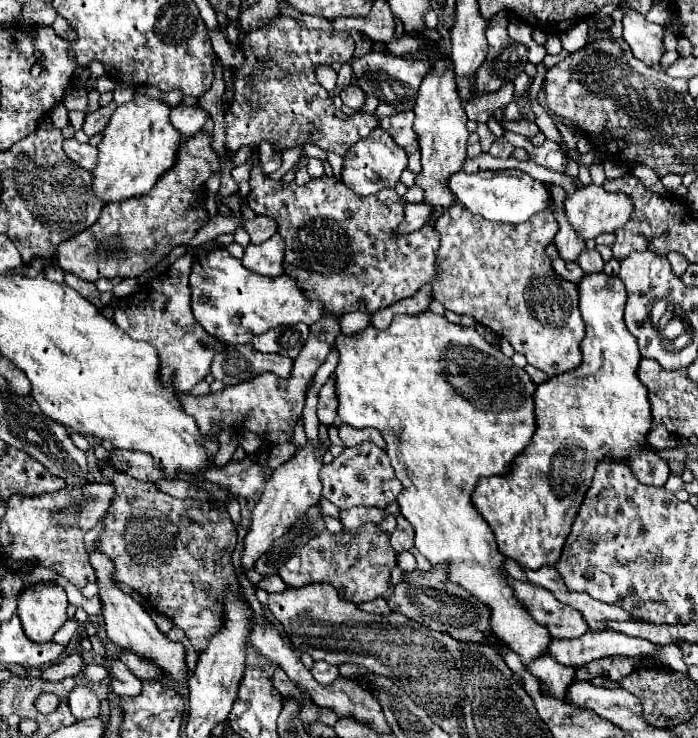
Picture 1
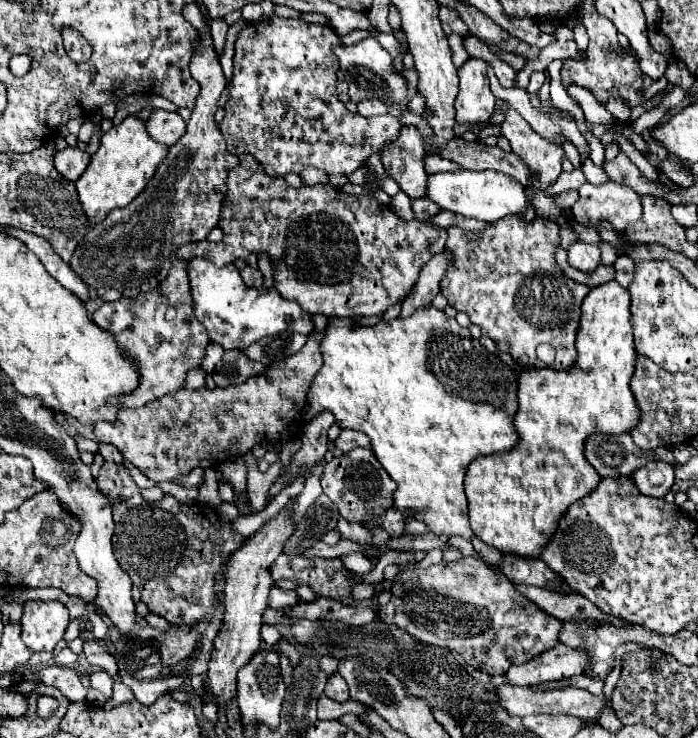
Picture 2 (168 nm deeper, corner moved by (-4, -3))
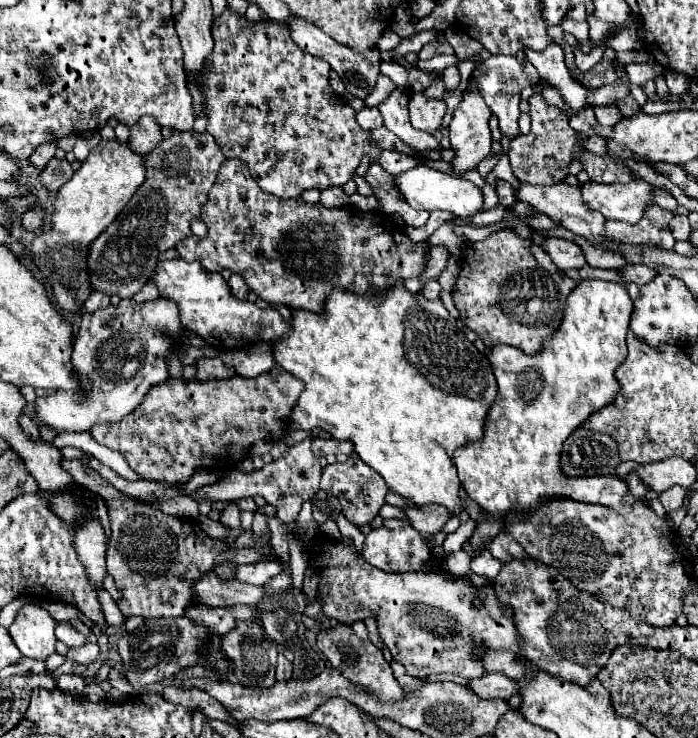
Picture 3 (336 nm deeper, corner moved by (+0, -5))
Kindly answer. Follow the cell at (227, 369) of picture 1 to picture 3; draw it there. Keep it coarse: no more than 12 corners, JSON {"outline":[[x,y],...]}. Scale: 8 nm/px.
{"outline":[[218,357],[196,361],[198,381],[234,377],[234,367]]}

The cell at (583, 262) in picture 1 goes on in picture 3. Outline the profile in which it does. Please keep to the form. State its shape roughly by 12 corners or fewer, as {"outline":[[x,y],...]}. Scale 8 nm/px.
{"outline":[[568,239],[544,243],[560,271],[586,265],[582,249]]}

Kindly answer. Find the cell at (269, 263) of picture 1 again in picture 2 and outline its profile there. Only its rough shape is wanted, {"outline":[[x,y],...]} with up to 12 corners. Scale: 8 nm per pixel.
{"outline":[[244,267],[242,279],[246,287],[262,289],[262,273]]}

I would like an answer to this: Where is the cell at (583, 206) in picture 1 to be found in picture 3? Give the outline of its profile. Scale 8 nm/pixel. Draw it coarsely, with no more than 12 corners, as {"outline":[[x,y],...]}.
{"outline":[[646,181],[582,183],[582,201],[606,219],[638,223],[648,203],[676,211]]}

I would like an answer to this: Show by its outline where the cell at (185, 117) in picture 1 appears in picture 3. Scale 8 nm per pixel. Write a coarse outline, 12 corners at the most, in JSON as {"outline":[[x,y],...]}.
{"outline":[[140,117],[128,143],[146,155],[162,143],[162,127],[154,117]]}

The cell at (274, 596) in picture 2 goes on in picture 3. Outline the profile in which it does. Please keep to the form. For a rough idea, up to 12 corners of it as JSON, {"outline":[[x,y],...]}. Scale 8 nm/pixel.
{"outline":[[210,571],[194,585],[196,601],[210,607],[256,607],[262,585],[220,581]]}

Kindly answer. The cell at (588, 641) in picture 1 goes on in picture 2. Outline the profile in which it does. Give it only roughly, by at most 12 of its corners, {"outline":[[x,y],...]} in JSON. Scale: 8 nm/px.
{"outline":[[558,643],[528,663],[510,667],[510,685],[584,673],[588,657]]}

